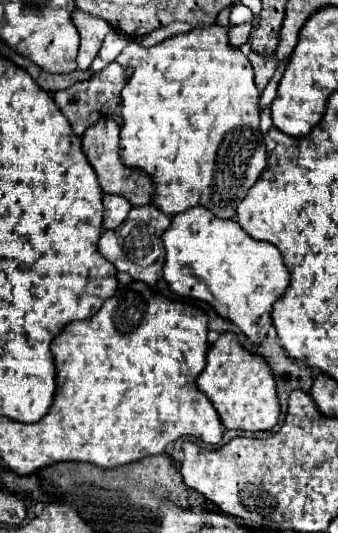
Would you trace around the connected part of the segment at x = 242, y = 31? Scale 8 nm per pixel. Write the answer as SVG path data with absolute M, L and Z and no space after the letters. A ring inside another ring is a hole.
M251 20L245 22L245 24L239 24L239 26L229 26L229 40L231 40L231 44L237 46L237 48L239 48L241 44L245 44L245 42L249 40L251 28L253 28Z

